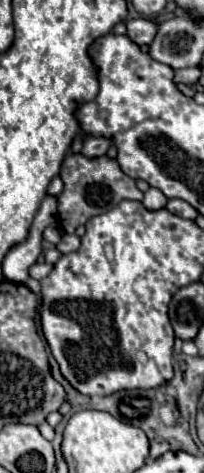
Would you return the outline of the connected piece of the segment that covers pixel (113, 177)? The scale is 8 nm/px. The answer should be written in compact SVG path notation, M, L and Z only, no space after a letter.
M69 152L61 168L63 192L57 196L57 216L59 224L67 234L73 234L79 224L85 224L87 218L113 210L121 200L143 200L143 192L135 186L135 180L129 178L115 158L97 156L87 158L81 152Z

